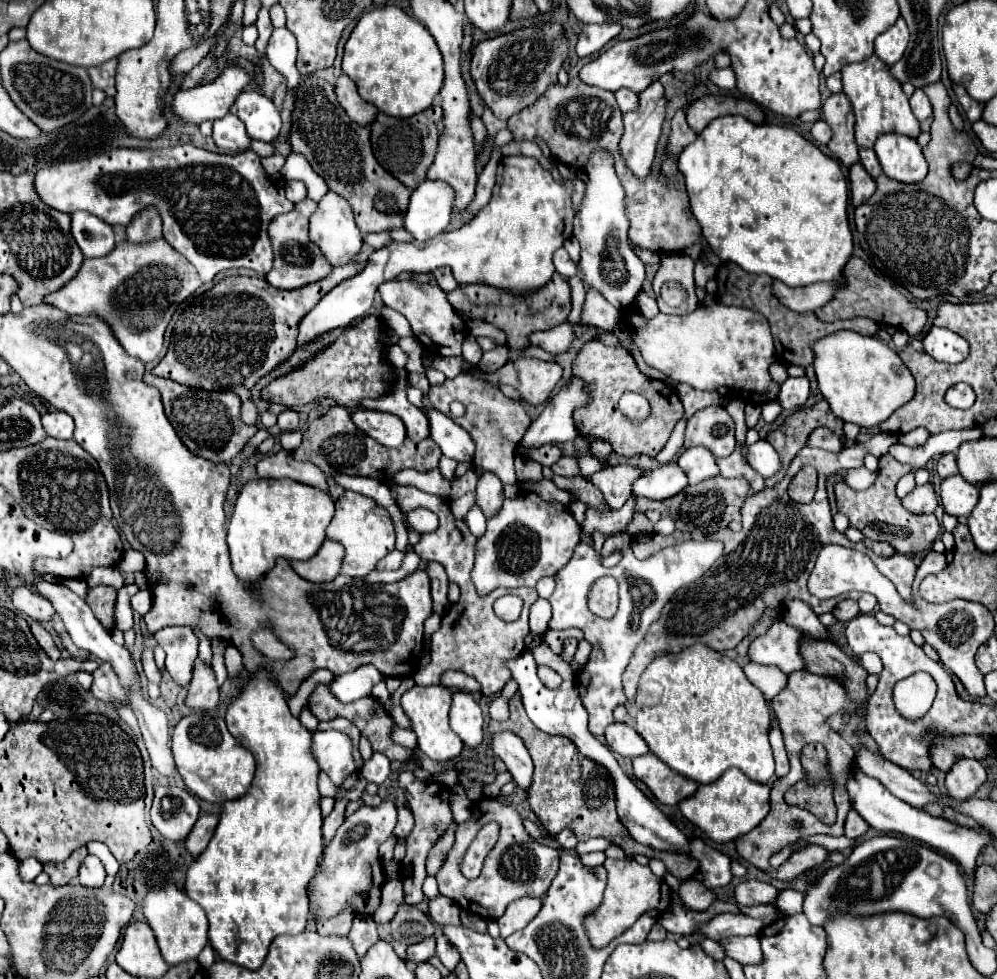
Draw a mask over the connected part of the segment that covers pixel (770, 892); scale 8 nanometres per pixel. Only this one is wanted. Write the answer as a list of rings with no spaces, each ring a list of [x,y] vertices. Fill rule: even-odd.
[[[743,881],[735,887],[735,899],[739,905],[763,905],[773,903],[777,889],[763,881]]]

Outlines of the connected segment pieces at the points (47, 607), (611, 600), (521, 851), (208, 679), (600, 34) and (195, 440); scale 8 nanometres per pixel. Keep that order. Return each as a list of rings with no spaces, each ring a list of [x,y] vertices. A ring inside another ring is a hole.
[[[25,585],[13,589],[11,601],[13,601],[13,605],[15,605],[15,609],[17,609],[19,613],[23,613],[23,615],[27,615],[27,617],[31,617],[31,619],[35,619],[35,621],[39,621],[39,623],[51,621],[51,617],[53,617],[53,613],[55,613],[55,611],[53,611],[53,605],[51,605],[45,597],[41,597],[39,593],[31,591],[31,589],[25,587]]]
[[[603,576],[593,583],[588,595],[588,607],[592,613],[604,618],[614,617],[619,603],[618,583],[611,576]]]
[[[481,797],[481,799],[473,801],[473,805],[471,805],[471,819],[457,827],[455,843],[449,849],[449,855],[435,877],[439,883],[439,893],[453,899],[461,909],[477,913],[483,919],[497,919],[505,913],[505,909],[511,901],[525,897],[525,895],[529,895],[529,897],[545,895],[553,877],[557,875],[557,865],[559,865],[559,851],[531,839],[523,827],[521,815],[511,805],[499,803],[497,799]],[[489,821],[497,821],[501,825],[499,841],[497,841],[495,849],[489,851],[489,855],[483,863],[481,875],[477,879],[465,879],[459,871],[459,859],[462,859],[465,851],[475,839],[481,825],[485,825]]]
[[[199,657],[193,667],[193,679],[187,687],[187,707],[199,709],[199,711],[211,711],[219,703],[219,685],[215,679],[215,673],[211,665],[203,663]]]
[[[603,23],[603,25],[585,25],[583,33],[579,35],[577,41],[577,55],[579,57],[589,57],[601,51],[611,39],[615,39],[621,33],[619,23]]]
[[[145,373],[145,383],[161,391],[165,415],[177,431],[179,439],[191,453],[203,459],[209,459],[213,463],[229,463],[239,451],[247,447],[249,439],[257,433],[257,427],[249,427],[241,421],[241,401],[235,393],[213,393],[195,387],[185,387],[153,373]]]

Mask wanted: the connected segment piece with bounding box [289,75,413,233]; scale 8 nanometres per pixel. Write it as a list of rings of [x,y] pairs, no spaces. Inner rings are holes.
[[[315,75],[303,77],[295,89],[295,109],[291,115],[289,145],[293,153],[301,153],[313,171],[325,179],[329,191],[341,195],[353,209],[357,225],[363,233],[377,233],[403,227],[403,215],[409,205],[411,189],[391,177],[373,157],[369,127],[353,123],[339,105],[333,85]]]

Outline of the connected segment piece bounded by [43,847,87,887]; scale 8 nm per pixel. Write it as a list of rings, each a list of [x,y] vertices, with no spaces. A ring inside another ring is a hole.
[[[79,847],[63,863],[45,863],[43,869],[49,875],[51,885],[61,887],[61,885],[69,885],[73,879],[77,879],[79,867],[81,867],[81,863],[83,863],[85,857],[87,857],[87,847]]]

